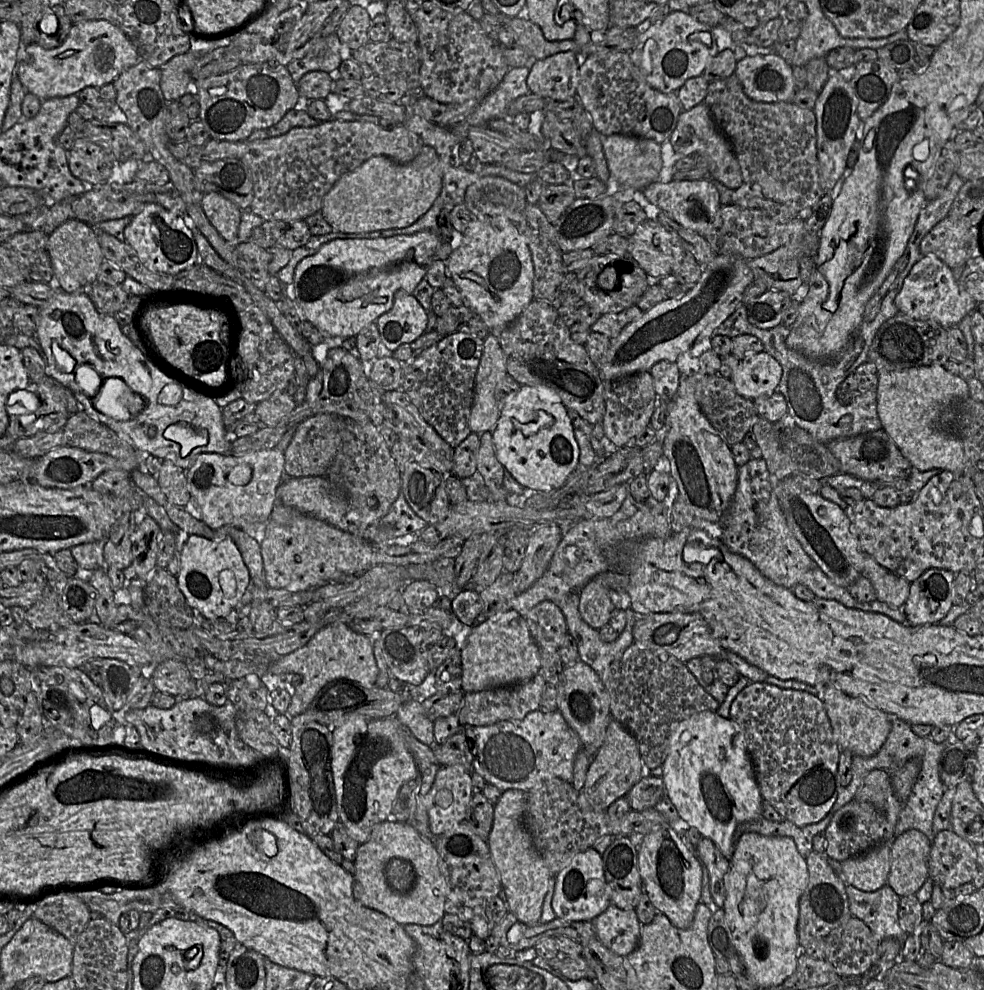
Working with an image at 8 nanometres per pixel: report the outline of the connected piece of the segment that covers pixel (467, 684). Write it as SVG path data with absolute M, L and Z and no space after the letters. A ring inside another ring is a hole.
M510 609L474 626L461 650L462 691L479 692L525 682L540 672L541 649L532 638L526 620Z

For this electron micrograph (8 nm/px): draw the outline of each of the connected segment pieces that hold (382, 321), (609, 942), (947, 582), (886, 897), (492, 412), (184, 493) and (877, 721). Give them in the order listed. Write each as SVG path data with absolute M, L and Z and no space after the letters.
M398 290L392 307L376 322L383 352L394 352L400 345L410 343L425 333L428 312L413 294Z
M610 904L593 923L598 940L617 955L628 956L640 943L642 924L635 909L621 909Z
M930 568L910 583L908 597L902 607L911 626L939 623L953 605L954 580L956 574L950 570Z
M846 882L844 884L852 916L862 920L879 942L889 937L901 942L905 939L908 934L901 928L898 918L900 896L888 884L873 892L859 890Z
M490 333L484 339L483 352L475 378L469 420L471 433L480 434L495 427L500 416L496 389L506 375L508 373L504 352L498 337Z
M162 459L157 475L154 475L164 494L177 506L185 507L191 498L186 472L168 459Z
M832 686L821 689L821 700L840 750L849 750L853 755L863 757L870 757L880 750L891 730L890 716L887 713Z

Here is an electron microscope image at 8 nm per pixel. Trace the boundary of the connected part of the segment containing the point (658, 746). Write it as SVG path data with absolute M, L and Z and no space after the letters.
M636 643L611 663L603 675L603 683L610 698L611 717L636 739L646 770L662 767L670 735L678 722L698 712L716 712L720 706L697 682L685 663Z

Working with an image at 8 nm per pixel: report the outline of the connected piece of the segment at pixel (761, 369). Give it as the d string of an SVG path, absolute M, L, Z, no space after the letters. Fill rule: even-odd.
M765 351L746 355L730 379L741 396L754 400L770 396L780 382L782 367L778 360Z

